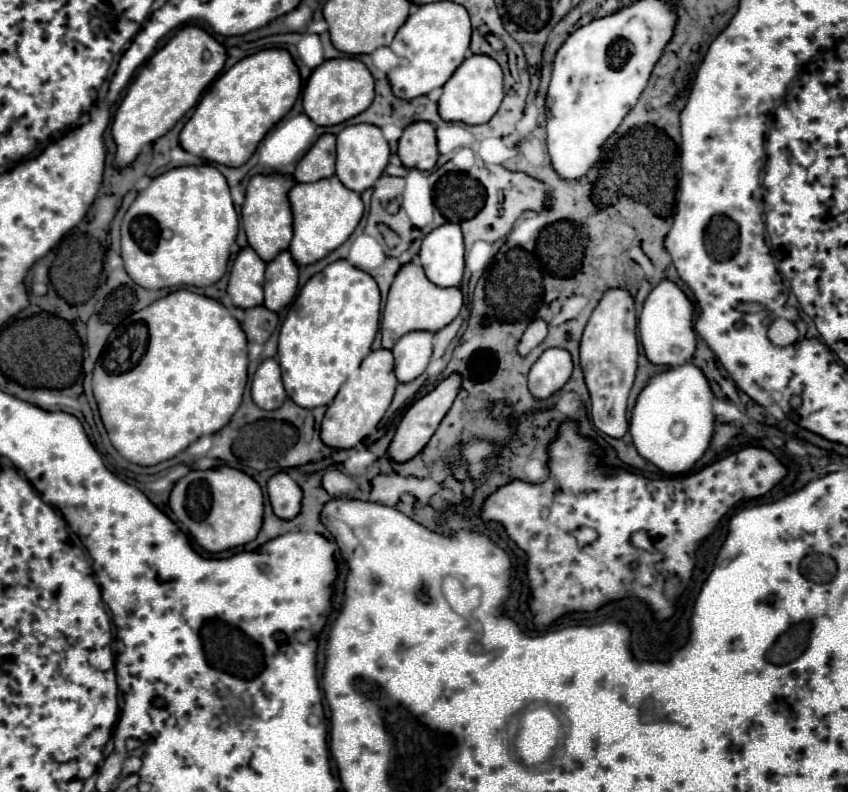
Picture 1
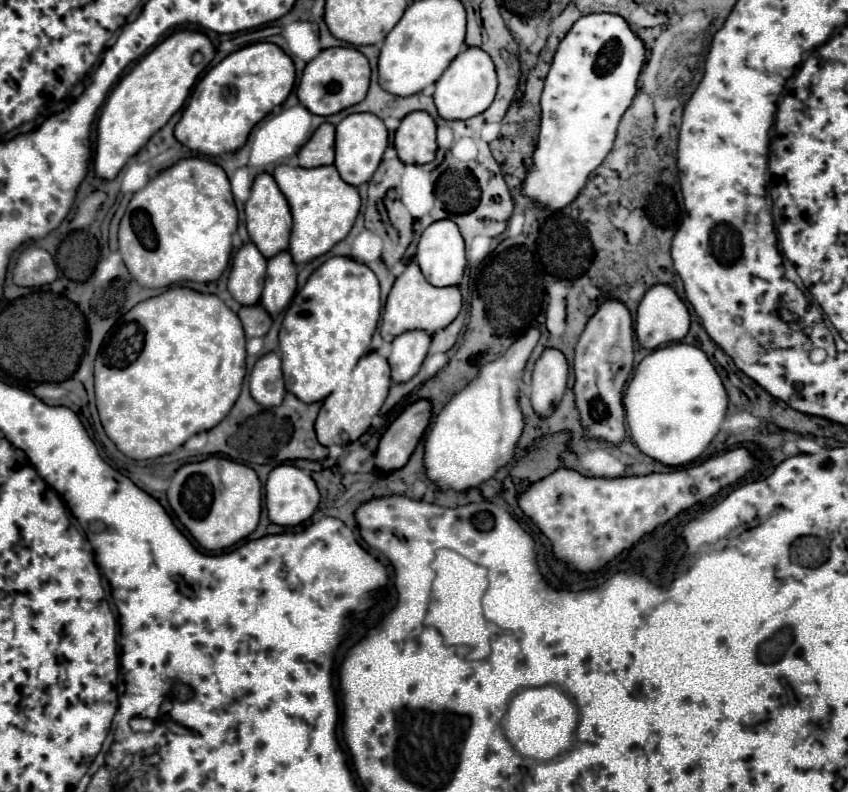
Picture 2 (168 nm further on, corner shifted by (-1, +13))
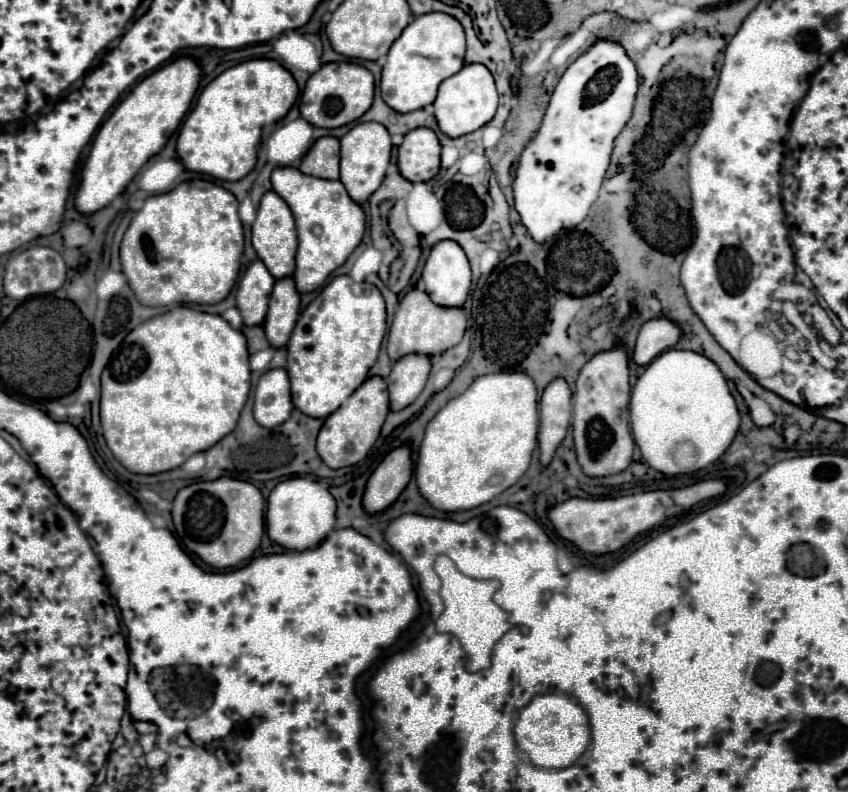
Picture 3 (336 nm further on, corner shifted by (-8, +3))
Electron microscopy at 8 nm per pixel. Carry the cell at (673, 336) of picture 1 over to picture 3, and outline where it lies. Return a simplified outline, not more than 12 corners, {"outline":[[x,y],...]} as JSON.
{"outline":[[668,316],[642,324],[634,362],[650,364],[682,338]]}

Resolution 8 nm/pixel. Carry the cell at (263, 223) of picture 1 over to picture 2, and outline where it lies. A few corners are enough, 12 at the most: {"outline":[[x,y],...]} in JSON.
{"outline":[[271,174],[245,204],[247,232],[265,258],[287,250],[291,212]]}

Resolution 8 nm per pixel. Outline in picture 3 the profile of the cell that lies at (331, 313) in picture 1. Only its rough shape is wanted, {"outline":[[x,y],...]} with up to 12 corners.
{"outline":[[336,276],[288,340],[292,402],[332,414],[386,334],[380,290]]}

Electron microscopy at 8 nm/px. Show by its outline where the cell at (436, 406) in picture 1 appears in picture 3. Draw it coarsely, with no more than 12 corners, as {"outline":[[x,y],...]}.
{"outline":[[410,442],[394,448],[372,472],[366,512],[388,508],[412,476]]}

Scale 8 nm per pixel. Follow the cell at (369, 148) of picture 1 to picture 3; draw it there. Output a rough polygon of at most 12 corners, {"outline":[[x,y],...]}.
{"outline":[[378,122],[342,136],[340,182],[360,204],[384,180],[392,152]]}

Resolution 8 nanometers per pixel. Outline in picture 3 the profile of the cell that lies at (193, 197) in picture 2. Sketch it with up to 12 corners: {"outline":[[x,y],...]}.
{"outline":[[196,178],[146,198],[120,244],[146,306],[238,281],[236,196]]}

